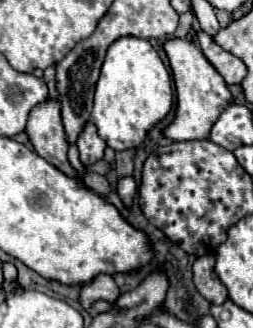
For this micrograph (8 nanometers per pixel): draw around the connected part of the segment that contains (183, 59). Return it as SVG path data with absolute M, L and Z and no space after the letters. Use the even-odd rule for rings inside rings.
M169 39L165 45L165 53L173 71L175 91L177 91L177 107L173 121L163 129L163 135L173 141L191 141L191 139L209 139L209 129L213 121L223 113L223 109L231 103L231 93L223 81L223 77L215 71L215 67L205 59L195 43L189 39Z

